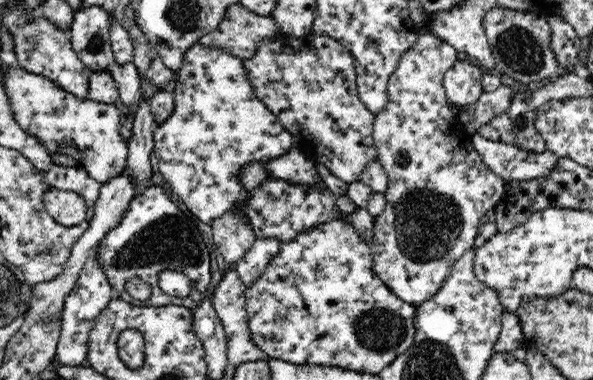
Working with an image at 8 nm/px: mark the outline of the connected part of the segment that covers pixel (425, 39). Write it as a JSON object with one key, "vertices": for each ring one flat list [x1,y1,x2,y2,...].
{"vertices":[[420,26,418,39,414,47,410,47,406,54,402,55,401,61,394,69,394,73,389,77,388,83,388,103,375,116,373,123,373,143,377,149,377,161,382,164,384,171,388,174,388,187,383,193,386,199,384,211,375,216,373,236,368,242,373,255,374,273,394,292,400,299,406,303,417,305,428,298,434,297,442,287,448,277,451,265,458,261,465,254,465,251,474,246,474,239,478,235,478,225,482,217,489,213,501,201,502,194,505,193,505,181,500,176,494,174,492,170,485,165,480,154,475,150,472,143,471,134,466,131,466,127,452,114,451,101,448,100,445,87,443,86,443,77,446,71,450,70,458,60,458,51,449,43,442,41,437,35,432,35,425,26]]}

